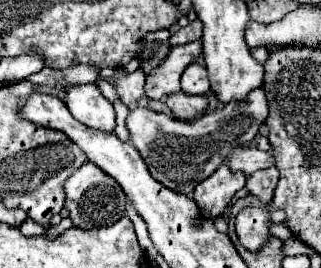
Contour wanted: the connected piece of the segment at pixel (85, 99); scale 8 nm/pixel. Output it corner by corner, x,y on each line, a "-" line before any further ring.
78,84
68,90
66,106
70,114
84,126
94,130
114,132
116,112
114,106
102,96
94,84

